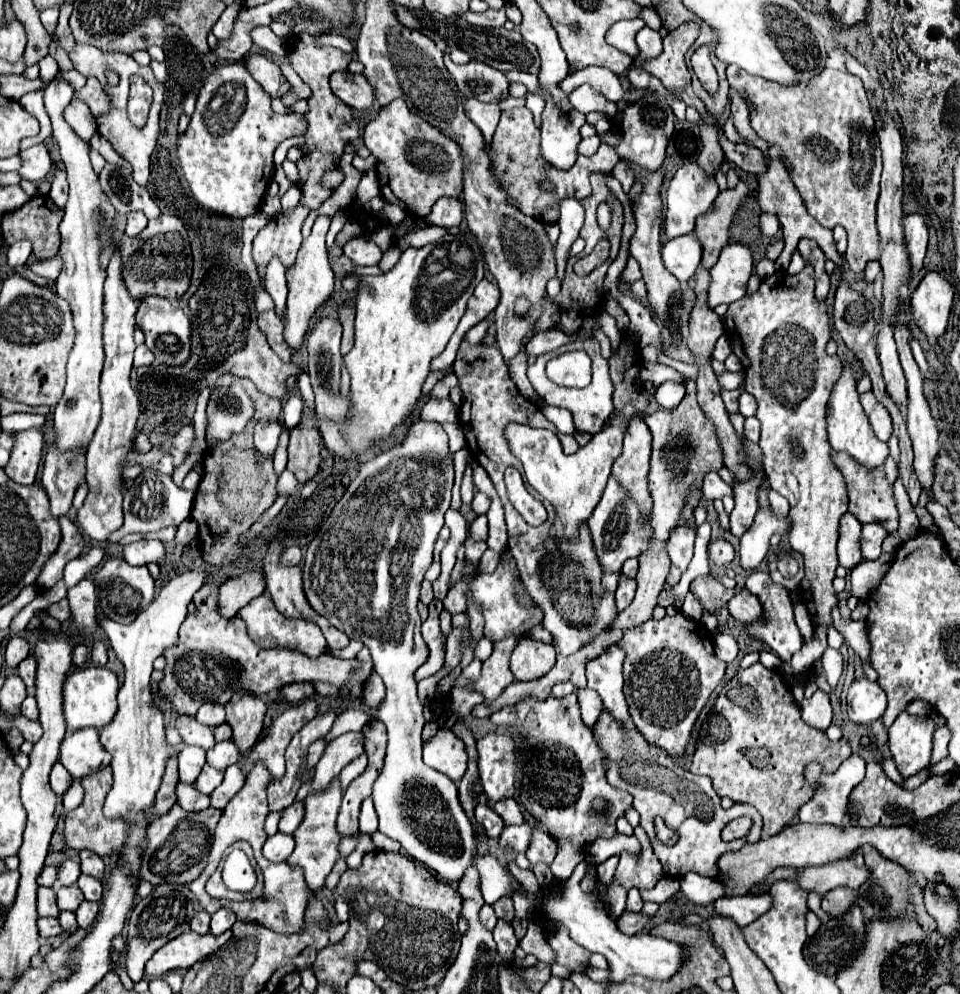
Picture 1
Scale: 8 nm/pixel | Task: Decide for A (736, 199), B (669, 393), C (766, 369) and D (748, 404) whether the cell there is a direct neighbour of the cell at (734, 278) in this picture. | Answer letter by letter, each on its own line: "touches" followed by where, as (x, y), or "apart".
A: touches (719, 255)
B: apart
C: touches (737, 300)
D: apart

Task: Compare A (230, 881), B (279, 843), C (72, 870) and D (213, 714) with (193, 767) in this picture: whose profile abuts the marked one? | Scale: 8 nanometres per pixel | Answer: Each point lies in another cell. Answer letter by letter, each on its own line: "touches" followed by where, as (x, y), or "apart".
A: apart
B: apart
C: apart
D: apart

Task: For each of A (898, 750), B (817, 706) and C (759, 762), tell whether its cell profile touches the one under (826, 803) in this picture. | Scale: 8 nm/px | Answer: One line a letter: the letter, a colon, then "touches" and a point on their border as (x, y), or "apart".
A: apart
B: apart
C: touches (825, 770)

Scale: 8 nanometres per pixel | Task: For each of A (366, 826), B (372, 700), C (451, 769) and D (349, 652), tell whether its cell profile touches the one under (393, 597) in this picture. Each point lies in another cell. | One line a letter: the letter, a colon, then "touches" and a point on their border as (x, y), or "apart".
A: touches (375, 811)
B: touches (385, 689)
C: touches (435, 768)
D: touches (359, 640)

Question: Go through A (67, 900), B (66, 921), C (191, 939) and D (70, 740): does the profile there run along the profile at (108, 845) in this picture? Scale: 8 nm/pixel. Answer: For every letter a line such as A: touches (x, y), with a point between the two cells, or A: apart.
A: apart
B: apart
C: apart
D: touches (94, 771)

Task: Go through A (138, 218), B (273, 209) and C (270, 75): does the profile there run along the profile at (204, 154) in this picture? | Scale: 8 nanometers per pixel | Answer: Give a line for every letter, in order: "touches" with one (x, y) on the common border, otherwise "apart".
A: apart
B: touches (262, 201)
C: touches (255, 79)

